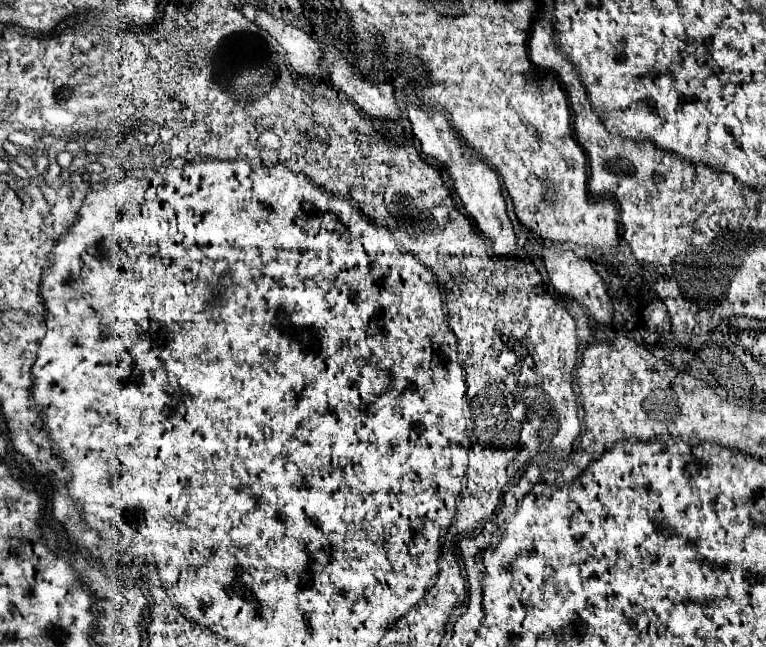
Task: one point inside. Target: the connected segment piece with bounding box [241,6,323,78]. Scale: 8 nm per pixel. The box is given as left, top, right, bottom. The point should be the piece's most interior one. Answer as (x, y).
(304, 54)

